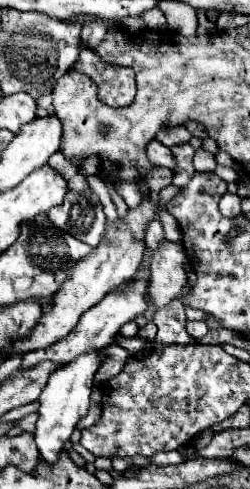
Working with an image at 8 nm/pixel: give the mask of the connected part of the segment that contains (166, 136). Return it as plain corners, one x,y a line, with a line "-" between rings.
181,125
177,127
169,127
169,129
161,129
155,137
157,141
161,141
163,145
167,147
173,147
173,145
179,145
179,143
187,143
191,139
191,133

